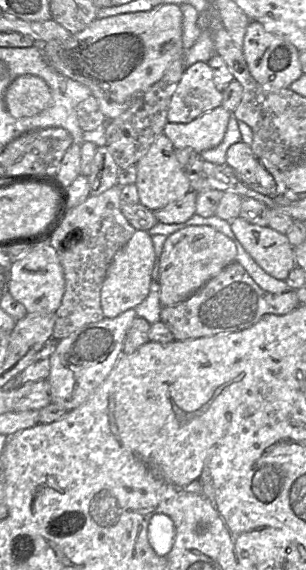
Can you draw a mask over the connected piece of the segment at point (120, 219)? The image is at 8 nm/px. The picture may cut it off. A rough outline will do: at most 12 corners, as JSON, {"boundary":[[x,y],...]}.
{"boundary":[[121,186],[69,209],[49,241],[65,278],[51,340],[104,318],[108,266],[135,228]]}

